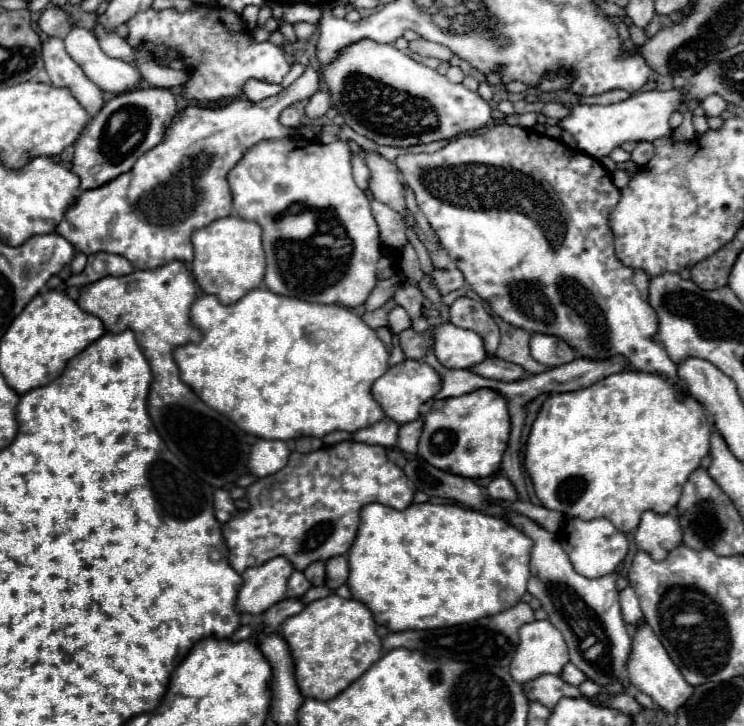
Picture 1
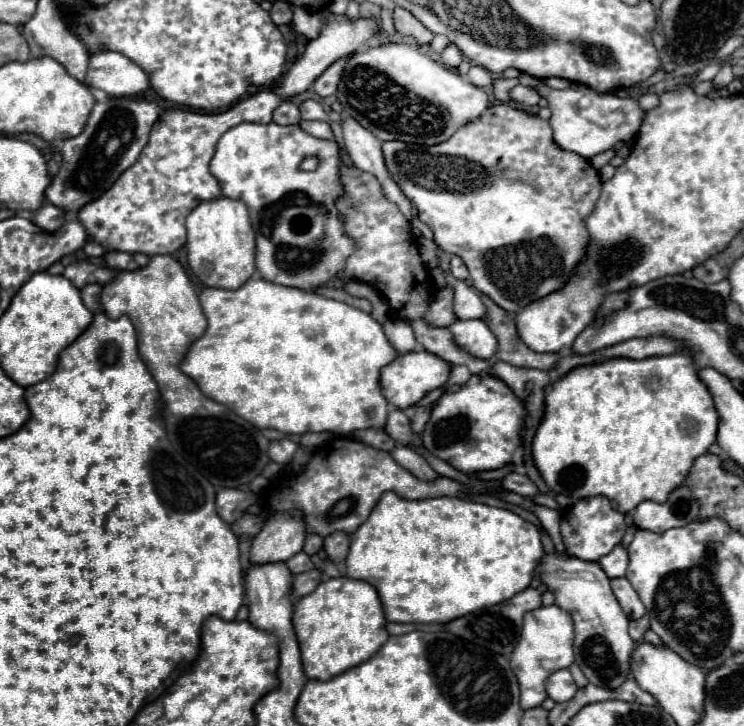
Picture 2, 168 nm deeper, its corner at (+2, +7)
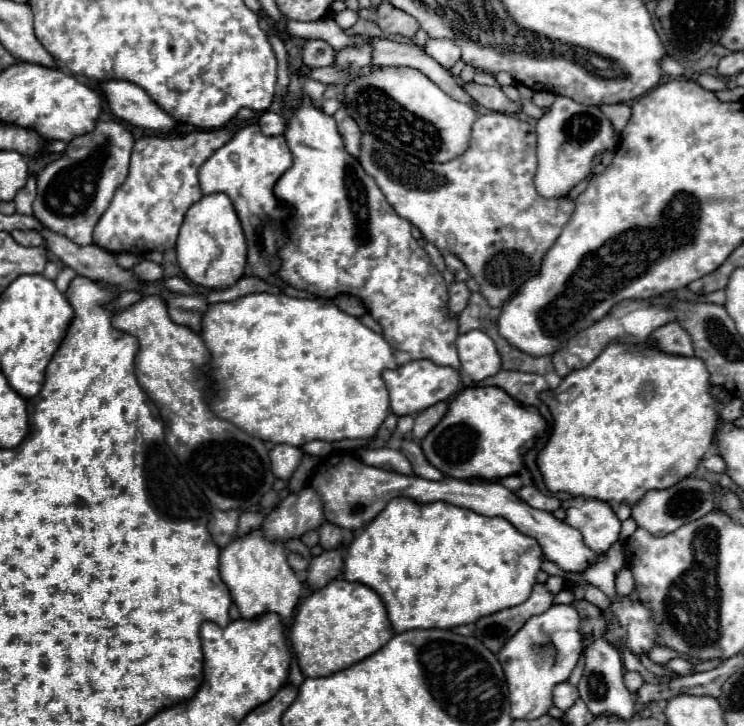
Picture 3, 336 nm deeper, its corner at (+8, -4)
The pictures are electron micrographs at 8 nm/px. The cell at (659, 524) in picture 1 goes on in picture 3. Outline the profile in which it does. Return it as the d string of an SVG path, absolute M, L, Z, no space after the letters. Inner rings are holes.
M687 477L669 489L647 491L647 495L643 495L643 499L639 499L639 503L633 505L631 515L637 521L637 525L647 529L649 533L667 535L667 533L679 529L681 525L711 513L715 509L715 501L717 501L717 495L713 489L715 489L715 485L703 477Z

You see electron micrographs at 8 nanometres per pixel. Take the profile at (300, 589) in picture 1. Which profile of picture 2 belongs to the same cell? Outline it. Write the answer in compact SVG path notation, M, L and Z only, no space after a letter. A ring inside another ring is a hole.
M299 552L299 554L295 554L293 558L289 558L287 564L289 564L289 570L293 572L293 576L297 576L297 574L301 574L301 572L309 572L309 570L315 568L313 562L311 562L311 558L309 558L305 552Z

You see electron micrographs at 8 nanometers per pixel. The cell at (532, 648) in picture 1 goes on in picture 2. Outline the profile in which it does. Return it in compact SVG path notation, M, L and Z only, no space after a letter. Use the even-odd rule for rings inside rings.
M541 606L533 612L525 614L523 630L521 630L521 640L517 642L513 654L511 654L511 664L513 672L519 680L521 686L521 708L537 708L541 702L547 698L545 692L545 680L549 674L569 668L573 664L573 622L571 616L553 606Z

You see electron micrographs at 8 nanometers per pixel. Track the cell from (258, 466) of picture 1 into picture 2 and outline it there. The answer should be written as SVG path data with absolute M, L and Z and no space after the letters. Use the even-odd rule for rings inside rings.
M281 438L281 440L273 440L271 444L269 444L269 458L273 460L273 462L277 462L277 464L289 464L291 462L291 458L293 458L293 454L295 454L295 450L297 450L297 444L295 442L291 442L289 438Z

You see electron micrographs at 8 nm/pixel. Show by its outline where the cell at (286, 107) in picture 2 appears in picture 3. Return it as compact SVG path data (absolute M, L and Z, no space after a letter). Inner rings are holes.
M265 111L261 117L259 117L259 127L265 135L283 135L285 133L285 117L283 115L277 115L273 111Z

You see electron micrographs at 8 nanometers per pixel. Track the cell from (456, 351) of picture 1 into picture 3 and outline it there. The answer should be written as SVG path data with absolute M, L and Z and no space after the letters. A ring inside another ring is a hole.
M469 331L459 335L457 351L461 359L461 371L467 373L475 383L497 375L501 371L501 359L495 343L483 331Z

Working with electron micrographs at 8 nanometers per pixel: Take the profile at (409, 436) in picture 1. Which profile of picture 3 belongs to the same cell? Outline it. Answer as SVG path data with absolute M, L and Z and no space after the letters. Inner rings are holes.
M443 401L443 403L437 403L437 405L417 413L415 415L415 427L411 431L413 437L415 439L423 439L435 427L435 423L439 423L439 419L443 419L443 415L447 413L447 407L449 407L449 401L447 403Z

